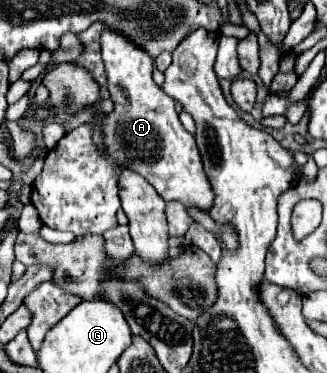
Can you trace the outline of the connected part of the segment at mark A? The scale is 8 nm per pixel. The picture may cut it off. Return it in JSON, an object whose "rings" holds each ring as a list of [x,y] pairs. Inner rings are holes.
{"rings":[[[103,30],[101,50],[115,106],[101,122],[103,144],[95,146],[93,126],[85,124],[65,134],[59,144],[49,150],[43,172],[33,182],[31,194],[31,202],[37,206],[41,222],[55,230],[69,230],[75,236],[87,232],[103,234],[105,230],[115,228],[115,214],[121,206],[119,174],[125,168],[147,178],[165,202],[177,200],[185,208],[209,212],[215,194],[203,172],[195,138],[183,128],[175,112],[175,100],[163,94],[163,90],[153,82],[153,60],[145,50],[139,50],[139,46],[111,30]]]}

